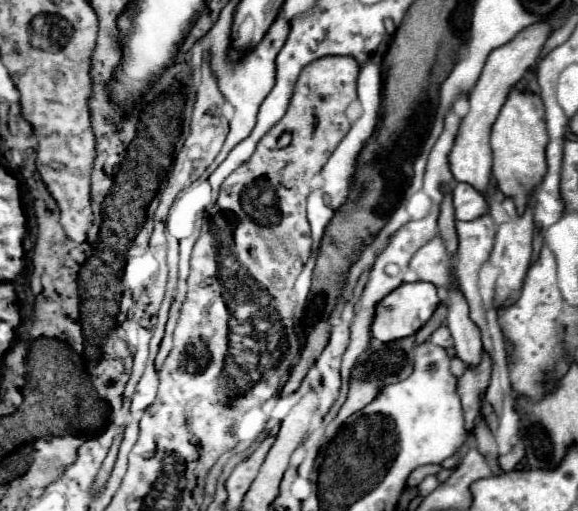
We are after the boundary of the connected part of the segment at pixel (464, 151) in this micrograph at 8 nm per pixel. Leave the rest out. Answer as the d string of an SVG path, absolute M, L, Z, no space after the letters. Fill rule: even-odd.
M537 22L529 28L525 28L523 32L519 32L511 42L507 42L505 46L499 46L497 50L493 50L483 66L483 72L475 84L475 88L469 94L469 104L471 110L469 114L463 118L455 146L451 150L451 172L455 176L457 182L467 182L471 186L475 186L479 192L483 192L489 184L491 178L491 146L489 146L489 136L491 136L491 128L493 122L499 116L501 106L505 104L511 88L525 76L525 72L531 68L531 64L537 60L545 40L551 34L551 26L547 22Z

